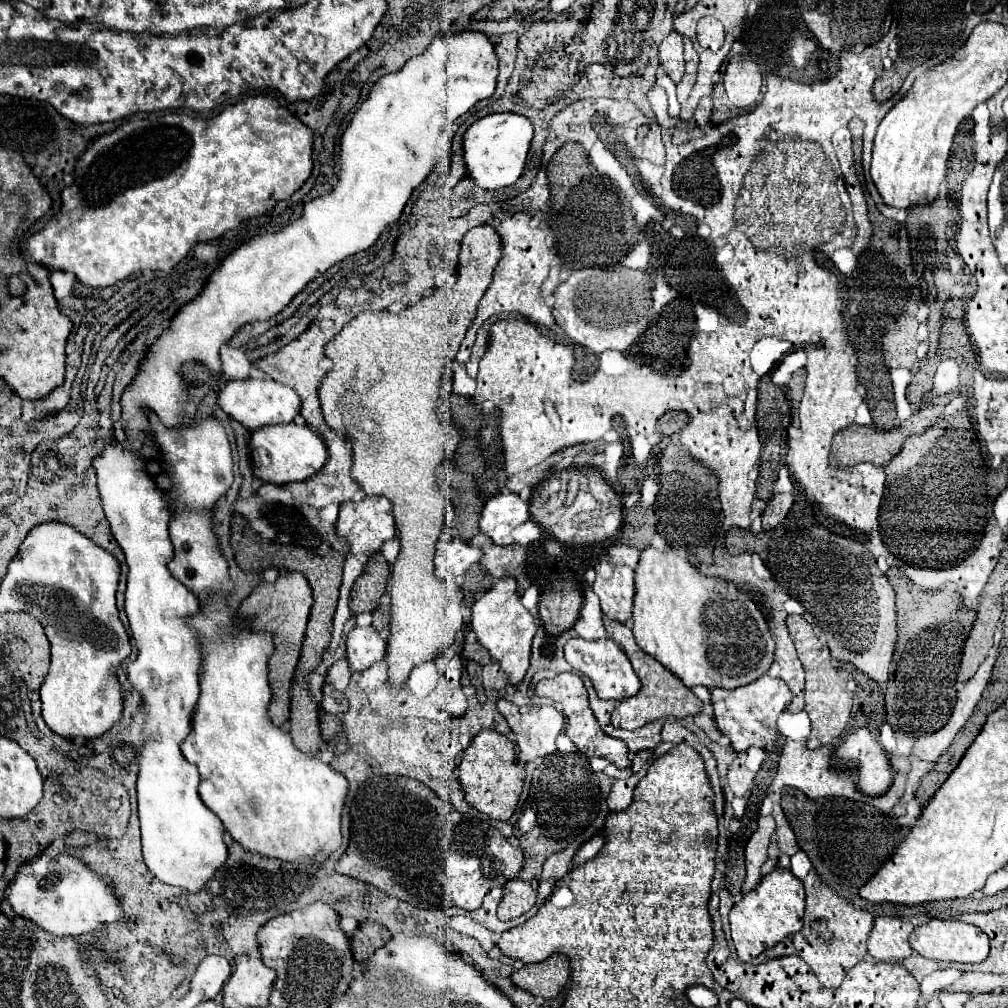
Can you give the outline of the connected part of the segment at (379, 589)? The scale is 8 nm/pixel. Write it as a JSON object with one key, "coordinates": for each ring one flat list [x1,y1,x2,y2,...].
{"coordinates":[[374,553,368,557,368,563,364,565,362,577,356,579,350,595,350,609,352,613,364,613,374,611,380,605,380,597,386,591,386,583,390,577,388,563,380,553]]}

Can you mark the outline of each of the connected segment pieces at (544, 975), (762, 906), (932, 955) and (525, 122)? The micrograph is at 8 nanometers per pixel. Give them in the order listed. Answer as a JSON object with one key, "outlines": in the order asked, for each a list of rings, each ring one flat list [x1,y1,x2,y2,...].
{"outlines":[[[552,955,550,959,538,965,524,965,522,969,510,975,512,983,536,997,554,999,568,983,570,965,568,957]],[[776,867,772,873,768,873,762,879,762,883,756,887,756,891,744,895,742,901,736,903,730,911,732,941,740,961,748,963,754,957,758,957,762,951,774,947,778,941,798,933,802,929,804,903,806,903,804,885,798,877,792,875,790,869]],[[932,919,930,923,916,927,914,933,910,935,910,947,926,959,958,961,958,963,982,963,990,951,988,937,984,937,980,929,956,919]],[[492,113,474,121,464,135,464,159,468,175,482,189,500,189,514,185,524,171,532,135,532,121,520,113]]]}

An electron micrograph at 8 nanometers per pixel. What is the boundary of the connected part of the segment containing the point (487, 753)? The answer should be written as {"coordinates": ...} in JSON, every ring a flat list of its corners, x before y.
{"coordinates":[[480,731,472,741,470,747,462,755,462,763,458,767,458,779,462,783,462,789,466,793,466,801,478,809,480,813,488,815,490,819,508,821,518,805,518,797,522,793,522,783,526,771,516,765,514,755,514,743,496,733,496,731]]}

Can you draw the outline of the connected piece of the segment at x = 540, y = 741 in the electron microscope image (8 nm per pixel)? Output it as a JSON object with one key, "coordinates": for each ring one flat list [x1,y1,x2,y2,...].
{"coordinates":[[500,699,498,711,504,715,516,735,520,763,556,753,556,737,564,729,564,715,556,707,516,707,514,703]]}

